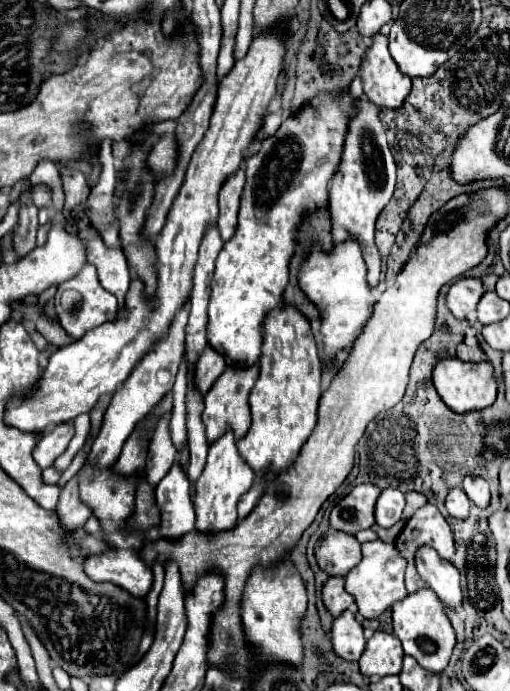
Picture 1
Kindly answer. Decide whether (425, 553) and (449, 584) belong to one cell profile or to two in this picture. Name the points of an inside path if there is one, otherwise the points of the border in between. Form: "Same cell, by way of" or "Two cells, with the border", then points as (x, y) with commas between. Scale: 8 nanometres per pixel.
Same cell, by way of (438, 570)

